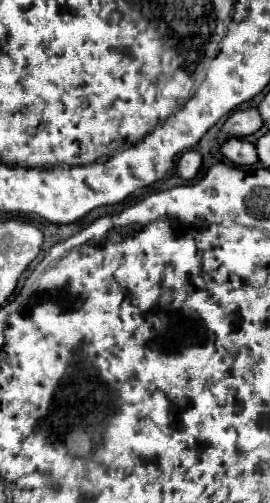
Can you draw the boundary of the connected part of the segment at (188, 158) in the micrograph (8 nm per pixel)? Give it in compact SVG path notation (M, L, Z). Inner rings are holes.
M188 150L188 152L184 152L180 156L178 166L176 166L176 172L178 172L180 178L192 180L198 174L200 166L202 166L202 154L198 150Z

